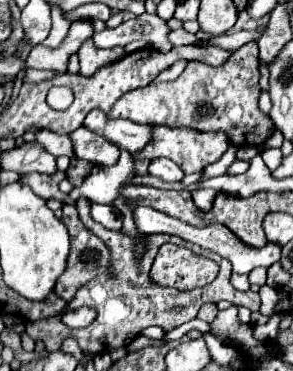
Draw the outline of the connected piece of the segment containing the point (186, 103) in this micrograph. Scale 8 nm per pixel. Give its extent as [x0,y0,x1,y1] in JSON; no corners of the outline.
[108,42,276,148]

